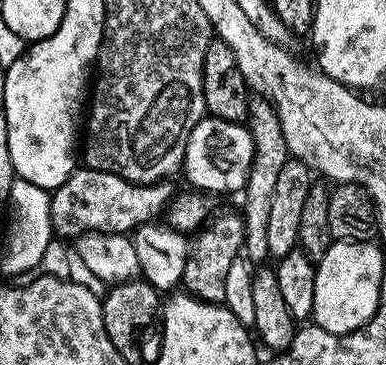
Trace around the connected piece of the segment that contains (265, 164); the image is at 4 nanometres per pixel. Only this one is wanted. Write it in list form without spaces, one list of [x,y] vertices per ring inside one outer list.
[[[253,96],[249,100],[249,111],[246,126],[252,133],[254,145],[253,164],[250,166],[249,177],[243,188],[244,209],[242,216],[245,221],[245,241],[243,252],[245,258],[254,265],[263,264],[269,258],[268,249],[268,220],[272,211],[272,194],[276,189],[277,174],[290,158],[287,142],[284,141],[283,130],[280,129],[279,119],[269,99],[265,96]]]

